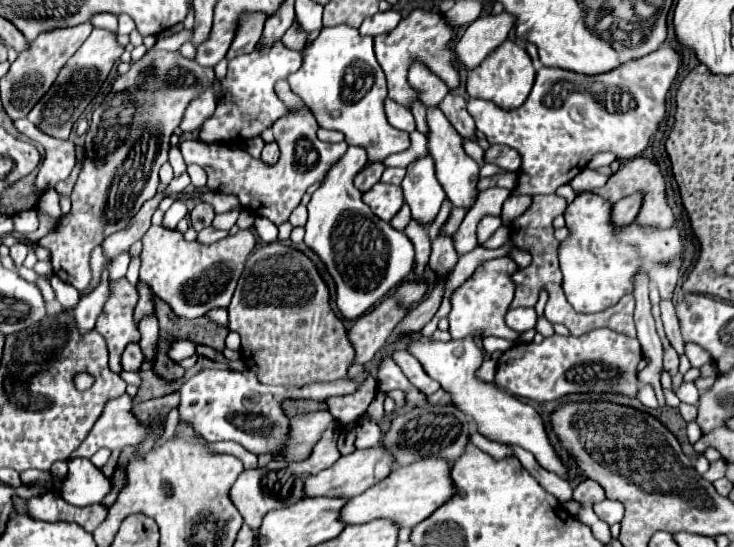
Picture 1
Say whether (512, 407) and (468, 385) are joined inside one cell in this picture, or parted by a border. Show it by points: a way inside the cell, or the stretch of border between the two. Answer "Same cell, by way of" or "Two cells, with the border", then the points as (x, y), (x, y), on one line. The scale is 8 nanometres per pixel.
Same cell, by way of (490, 402)

